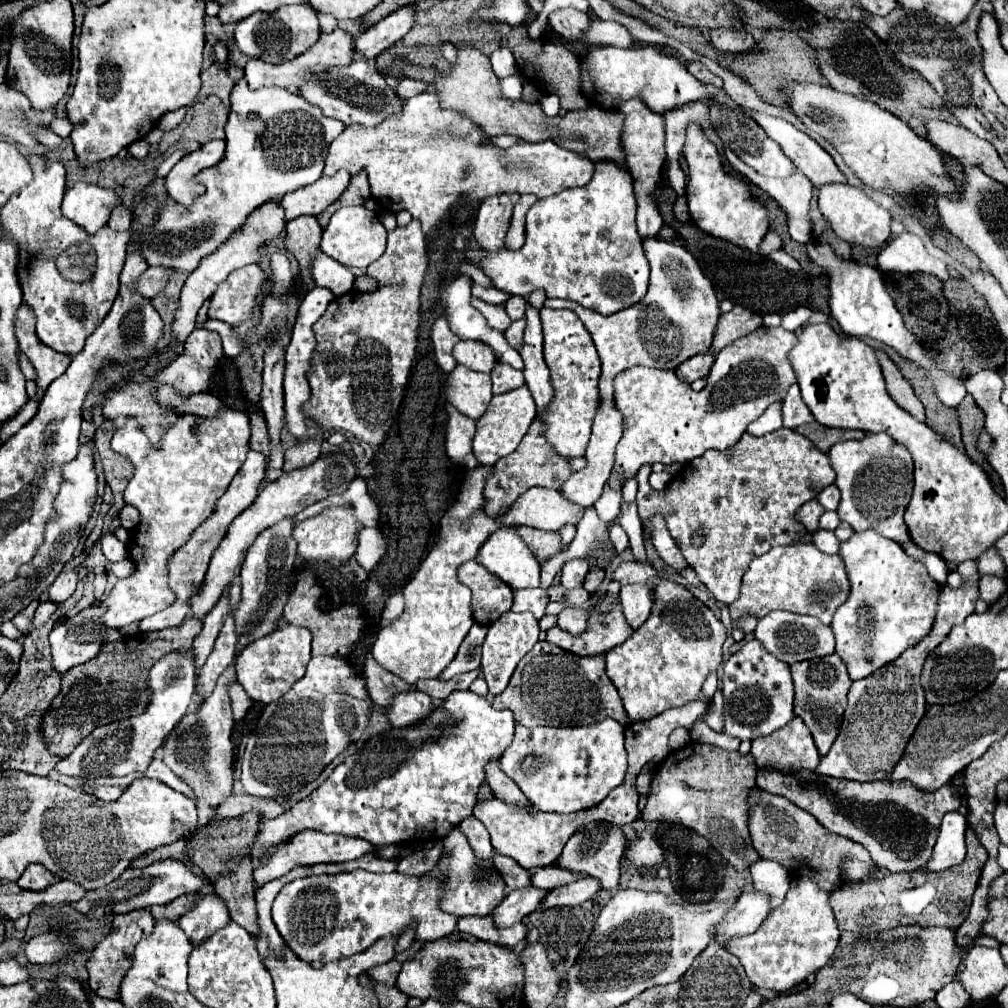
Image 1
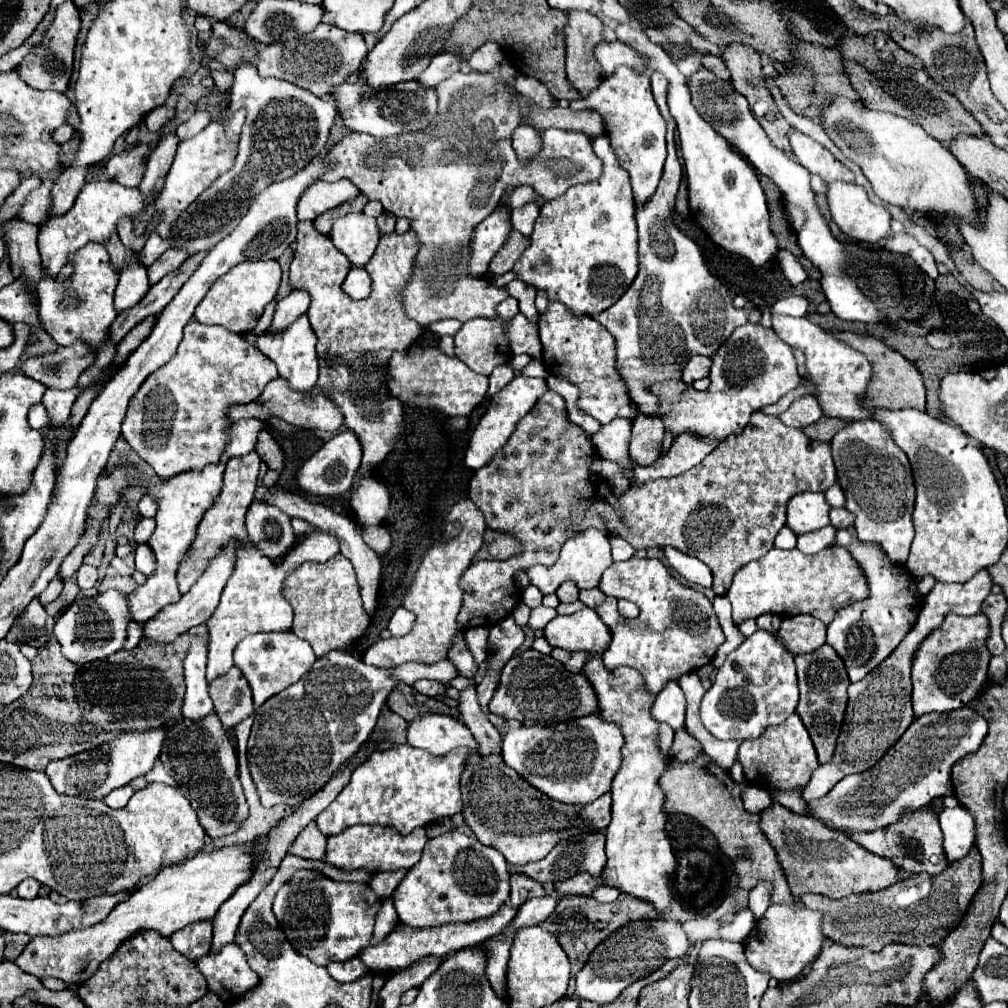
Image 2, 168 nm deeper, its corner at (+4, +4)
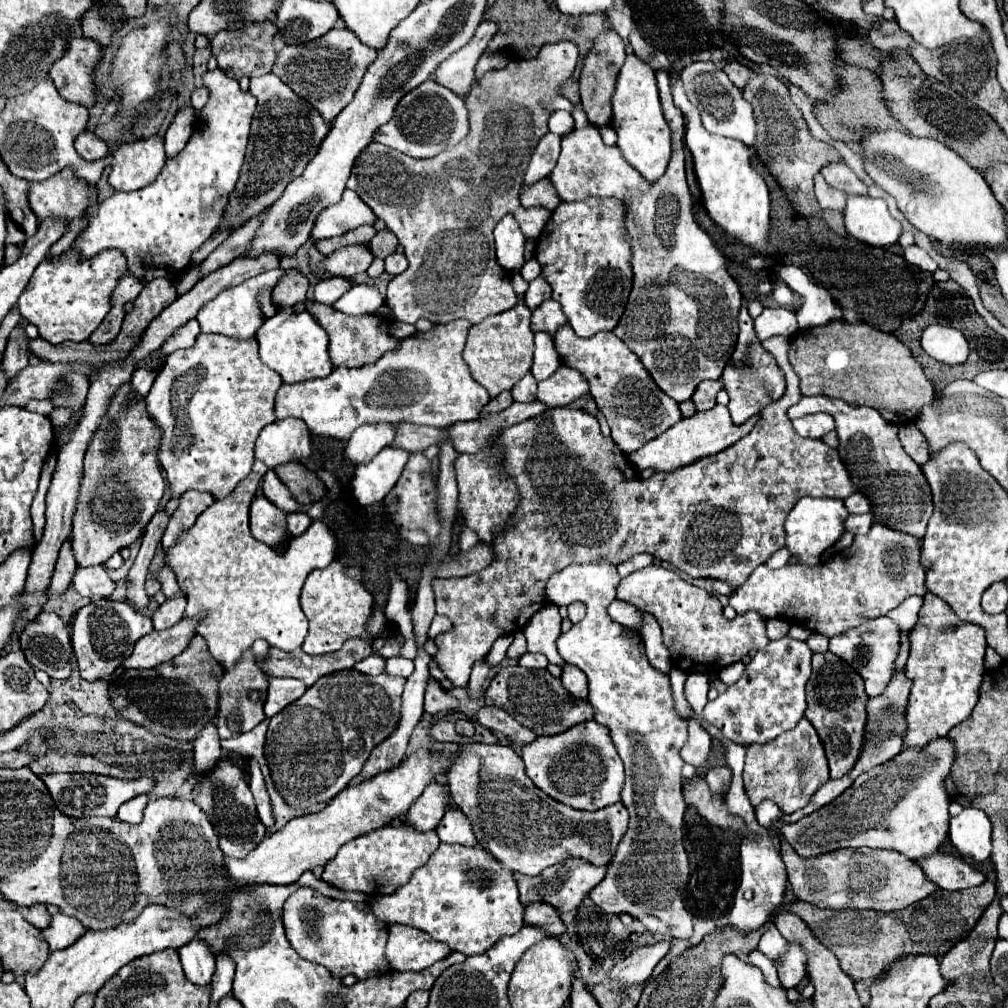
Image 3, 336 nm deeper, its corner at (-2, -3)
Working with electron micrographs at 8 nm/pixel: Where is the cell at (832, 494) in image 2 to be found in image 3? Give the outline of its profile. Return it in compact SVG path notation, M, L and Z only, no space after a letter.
M854 493L852 497L844 499L844 505L850 513L870 513L870 503L866 497L862 497L862 493Z

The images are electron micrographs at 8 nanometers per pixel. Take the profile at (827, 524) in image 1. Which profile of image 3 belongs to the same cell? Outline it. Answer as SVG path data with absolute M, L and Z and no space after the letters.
M866 513L866 515L848 515L846 531L850 531L852 535L864 535L864 533L870 531L872 523L874 523L872 513Z

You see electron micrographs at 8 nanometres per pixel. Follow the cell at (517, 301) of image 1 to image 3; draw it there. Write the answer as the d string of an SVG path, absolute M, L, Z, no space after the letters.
M518 303L506 313L492 315L474 325L468 333L464 347L464 361L470 367L472 379L488 389L490 397L498 397L502 391L510 391L526 373L530 373L534 355L534 333L530 329L530 309Z

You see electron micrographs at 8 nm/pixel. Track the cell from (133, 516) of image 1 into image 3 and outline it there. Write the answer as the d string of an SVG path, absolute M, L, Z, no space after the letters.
M200 333L194 347L168 355L166 365L158 371L145 401L150 417L154 417L162 429L158 459L166 471L172 497L180 497L184 491L196 489L222 499L234 491L254 465L254 443L260 431L276 421L274 399L280 385L282 377L262 363L256 339L234 341L234 337Z

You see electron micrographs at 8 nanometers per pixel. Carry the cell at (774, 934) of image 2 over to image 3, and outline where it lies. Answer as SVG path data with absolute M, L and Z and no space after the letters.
M790 947L782 963L776 967L784 989L796 987L806 977L806 953L802 951L802 947Z

